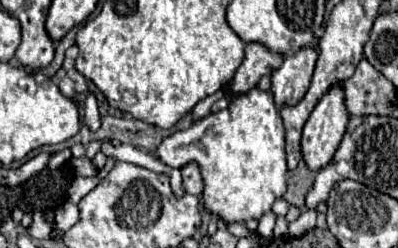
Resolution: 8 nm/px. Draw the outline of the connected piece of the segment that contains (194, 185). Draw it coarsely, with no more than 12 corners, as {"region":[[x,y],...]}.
{"region":[[195,161],[181,167],[183,189],[203,193],[203,179]]}

